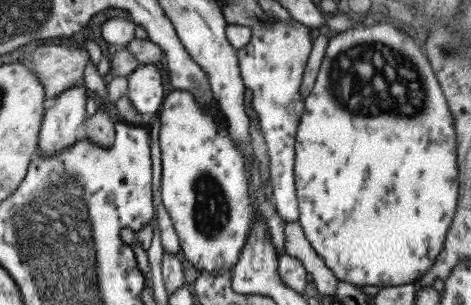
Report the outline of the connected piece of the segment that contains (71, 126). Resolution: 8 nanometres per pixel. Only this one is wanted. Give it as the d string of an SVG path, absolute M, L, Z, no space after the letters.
M78 85L63 90L54 106L44 110L39 130L40 155L52 156L78 140L82 135L86 104L86 87Z

